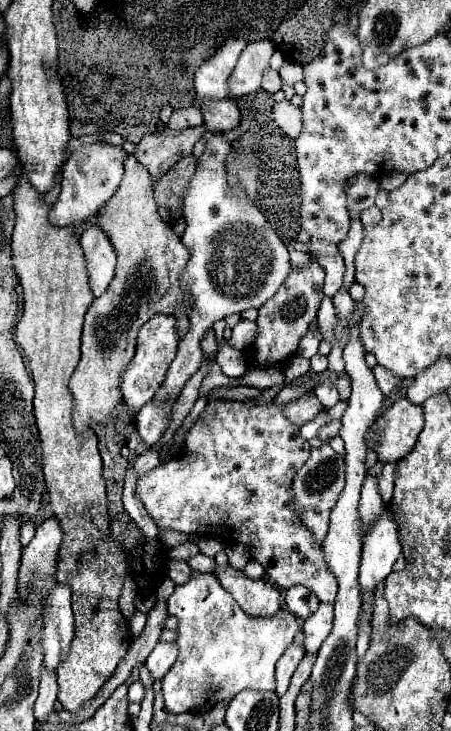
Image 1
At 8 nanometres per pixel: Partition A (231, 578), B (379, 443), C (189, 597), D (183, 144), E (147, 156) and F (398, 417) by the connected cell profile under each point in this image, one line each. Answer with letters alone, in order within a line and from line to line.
A
B F
C
D E

